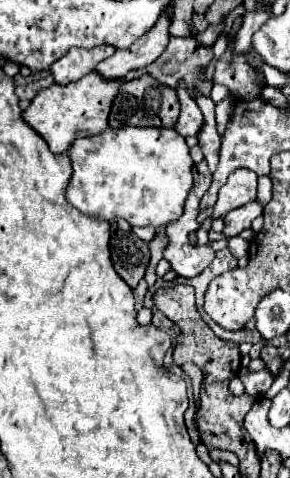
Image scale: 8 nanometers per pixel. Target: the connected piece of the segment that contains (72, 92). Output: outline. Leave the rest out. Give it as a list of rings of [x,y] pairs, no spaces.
[[[90,72],[72,84],[52,84],[50,88],[36,94],[30,106],[22,112],[22,118],[32,130],[36,130],[38,136],[46,140],[48,148],[54,154],[64,154],[76,138],[94,136],[108,128],[110,104],[118,94],[120,84],[122,80],[114,80],[114,84],[110,84],[110,80],[102,80],[96,72]]]

